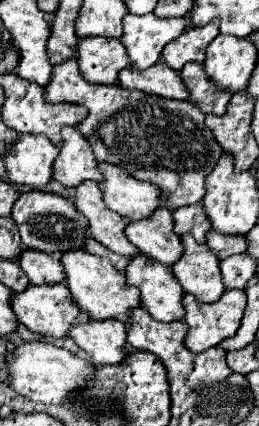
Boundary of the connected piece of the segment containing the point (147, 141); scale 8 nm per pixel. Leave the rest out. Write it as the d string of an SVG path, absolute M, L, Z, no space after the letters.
M75 58L53 66L51 80L43 90L47 102L75 102L85 106L89 114L75 128L91 144L95 158L123 168L137 180L155 184L161 192L161 208L173 212L181 206L201 202L205 194L203 180L223 150L211 138L211 132L203 124L205 116L197 106L187 100L165 100L121 86L91 84L81 78Z

